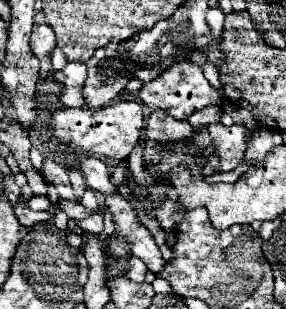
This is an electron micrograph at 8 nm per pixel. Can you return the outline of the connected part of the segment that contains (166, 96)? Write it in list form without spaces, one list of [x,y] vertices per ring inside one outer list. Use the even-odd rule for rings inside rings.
[[[181,61],[161,73],[161,77],[145,83],[141,87],[141,101],[151,109],[167,109],[175,119],[187,119],[193,111],[203,109],[207,105],[221,105],[219,89],[215,89],[201,73],[199,67],[191,65],[189,61]]]

